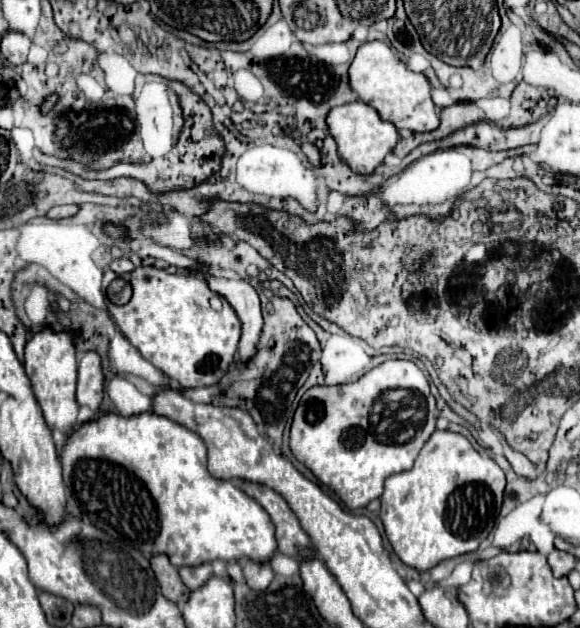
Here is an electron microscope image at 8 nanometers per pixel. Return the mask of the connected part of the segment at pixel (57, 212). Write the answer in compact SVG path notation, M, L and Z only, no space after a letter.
M69 204L69 206L55 206L47 216L49 216L49 218L69 218L69 216L73 216L73 214L77 214L77 212L79 212L79 206L75 206L75 204L71 206L71 204Z

